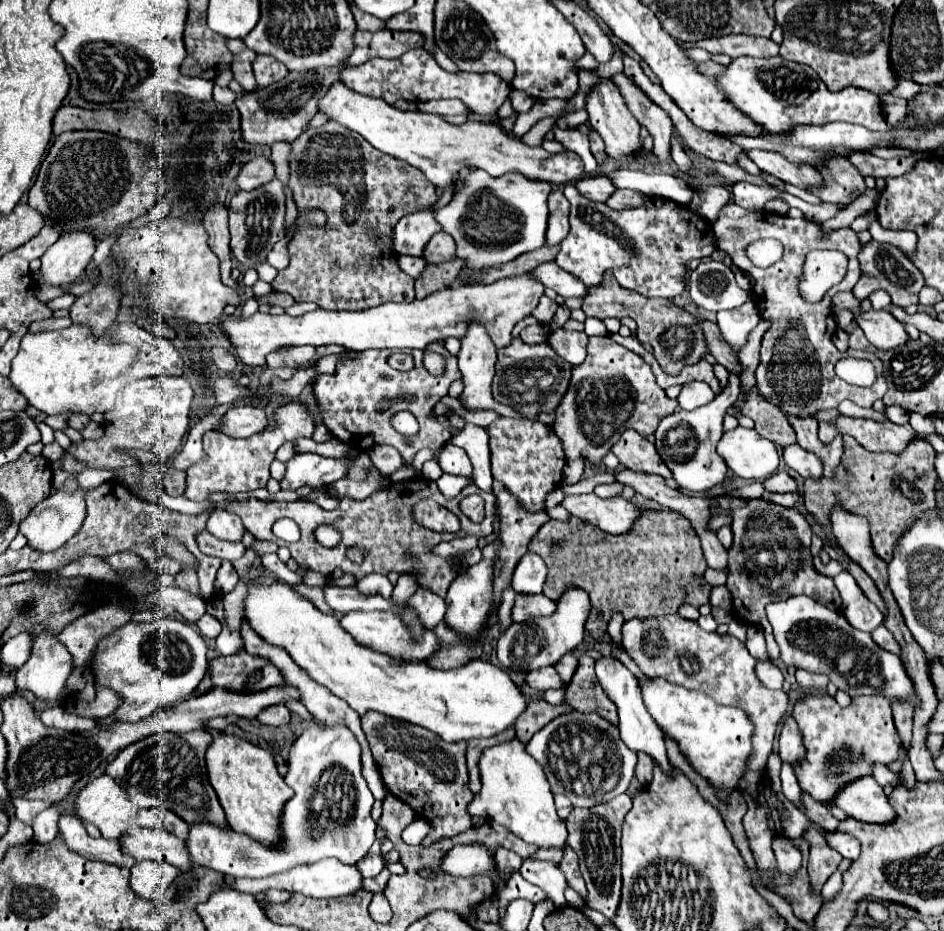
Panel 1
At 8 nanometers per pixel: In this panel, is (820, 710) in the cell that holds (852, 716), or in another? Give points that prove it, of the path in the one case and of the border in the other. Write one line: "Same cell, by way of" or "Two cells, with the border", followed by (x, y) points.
Same cell, by way of (839, 722)

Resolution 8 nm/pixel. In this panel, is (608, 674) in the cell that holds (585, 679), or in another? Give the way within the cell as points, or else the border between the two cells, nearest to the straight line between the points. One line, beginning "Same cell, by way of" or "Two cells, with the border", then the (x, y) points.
Two cells, with the border (596, 661), (595, 671), (599, 683), (605, 690), (606, 696), (617, 706), (618, 724)

